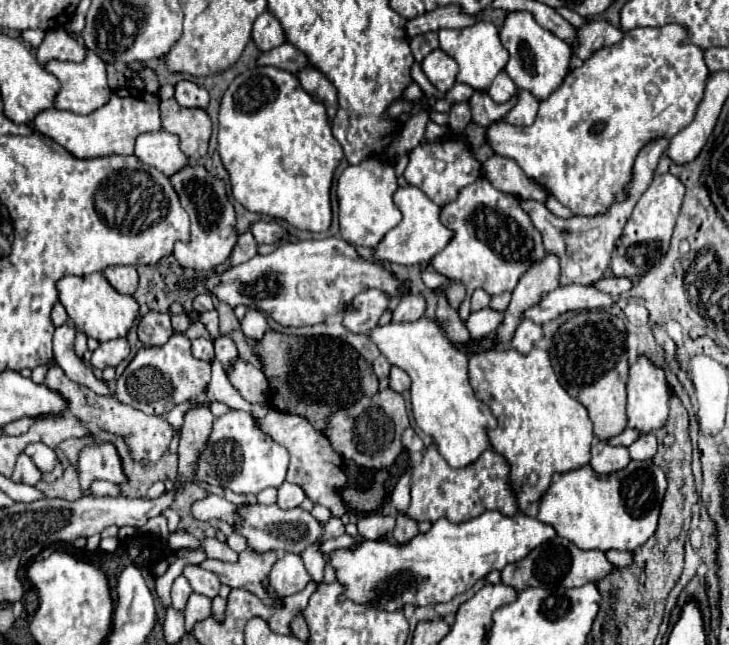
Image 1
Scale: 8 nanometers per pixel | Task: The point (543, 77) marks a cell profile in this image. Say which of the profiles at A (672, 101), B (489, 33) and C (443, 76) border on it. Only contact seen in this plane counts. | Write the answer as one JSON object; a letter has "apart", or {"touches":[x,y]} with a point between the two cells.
{"A":{"touches":[556,87]},"B":{"touches":[504,48]},"C":"apart"}

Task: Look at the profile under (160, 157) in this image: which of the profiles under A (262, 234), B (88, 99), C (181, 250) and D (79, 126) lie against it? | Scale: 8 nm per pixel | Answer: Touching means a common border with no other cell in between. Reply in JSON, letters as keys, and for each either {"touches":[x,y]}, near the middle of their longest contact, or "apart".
{"A":"apart","B":"apart","C":{"touches":[178,169]},"D":{"touches":[140,133]}}

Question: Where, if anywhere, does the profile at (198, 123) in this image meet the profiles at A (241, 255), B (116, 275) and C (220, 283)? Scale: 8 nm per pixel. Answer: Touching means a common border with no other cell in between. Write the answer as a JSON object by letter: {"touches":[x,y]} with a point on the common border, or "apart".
{"A":"apart","B":"apart","C":"apart"}

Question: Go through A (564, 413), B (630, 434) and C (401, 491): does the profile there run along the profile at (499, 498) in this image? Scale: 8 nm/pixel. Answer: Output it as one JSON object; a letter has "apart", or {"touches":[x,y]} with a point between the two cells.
{"A":{"touches":[509,475]},"B":"apart","C":{"touches":[409,495]}}

